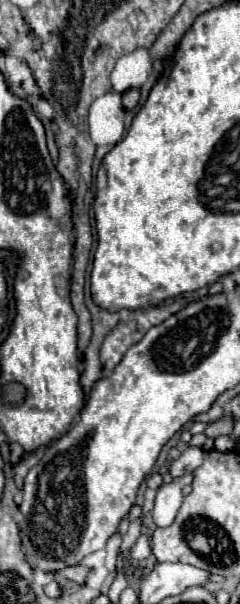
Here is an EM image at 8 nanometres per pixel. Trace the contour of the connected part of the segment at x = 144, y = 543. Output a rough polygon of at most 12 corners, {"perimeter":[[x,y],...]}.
{"perimeter":[[140,535],[128,557],[144,561],[151,553],[150,539]]}

